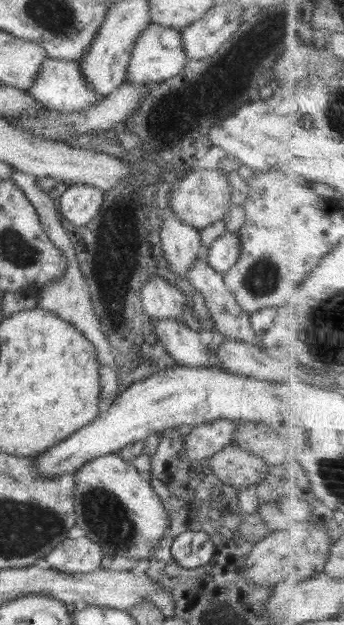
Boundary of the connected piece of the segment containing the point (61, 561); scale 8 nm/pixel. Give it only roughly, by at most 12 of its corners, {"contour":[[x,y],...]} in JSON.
{"contour":[[85,536],[67,538],[45,557],[54,570],[98,570],[105,554]]}

